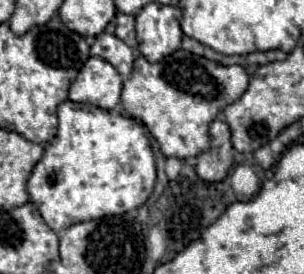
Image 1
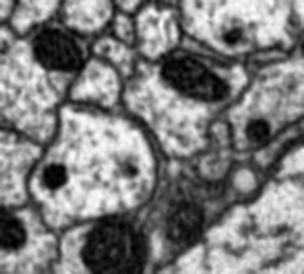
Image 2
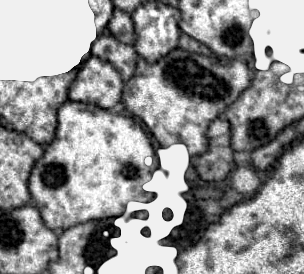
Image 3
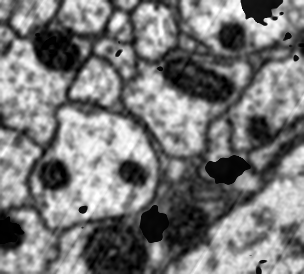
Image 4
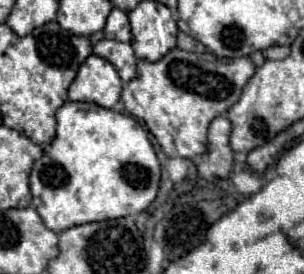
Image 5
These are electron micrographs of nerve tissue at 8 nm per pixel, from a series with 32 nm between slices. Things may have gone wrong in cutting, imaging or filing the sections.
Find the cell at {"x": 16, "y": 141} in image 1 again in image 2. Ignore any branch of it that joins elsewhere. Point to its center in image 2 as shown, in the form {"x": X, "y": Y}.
{"x": 1, "y": 184}

